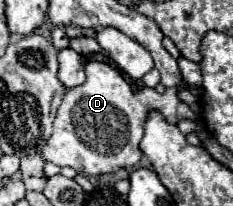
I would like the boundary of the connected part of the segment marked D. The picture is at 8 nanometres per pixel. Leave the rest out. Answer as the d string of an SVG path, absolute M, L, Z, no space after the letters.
M84 61L84 71L86 81L68 89L58 107L54 131L46 141L42 157L60 167L72 167L86 175L104 175L124 167L136 167L142 157L138 145L150 111L162 113L168 123L178 123L176 107L180 103L180 89L172 87L160 95L146 87L140 89L140 93L134 93L116 67L100 61Z

